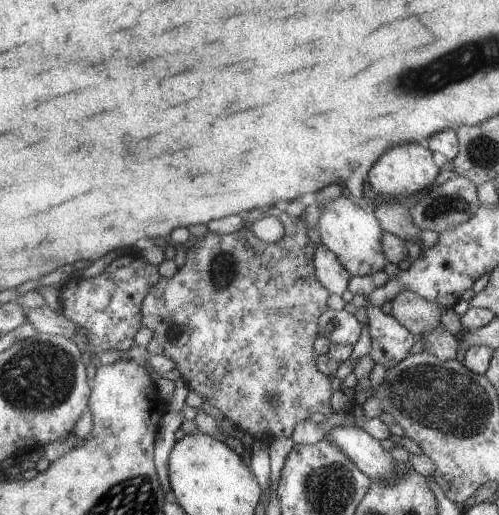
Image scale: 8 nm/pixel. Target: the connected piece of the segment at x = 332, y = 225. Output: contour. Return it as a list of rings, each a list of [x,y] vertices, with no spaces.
[[[342,195],[325,204],[316,229],[319,229],[323,245],[335,254],[351,277],[373,275],[378,271],[383,271],[384,266],[389,262],[381,239],[386,232],[381,227],[376,212],[366,212],[364,208],[354,206],[350,198]]]

